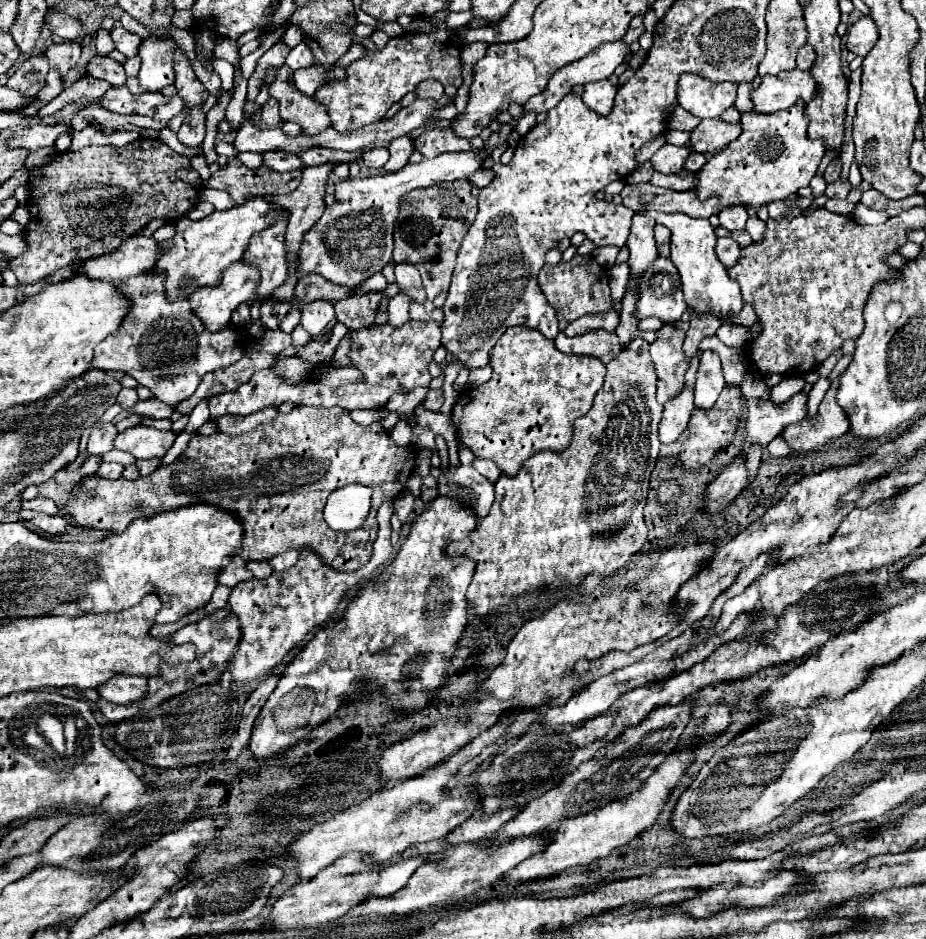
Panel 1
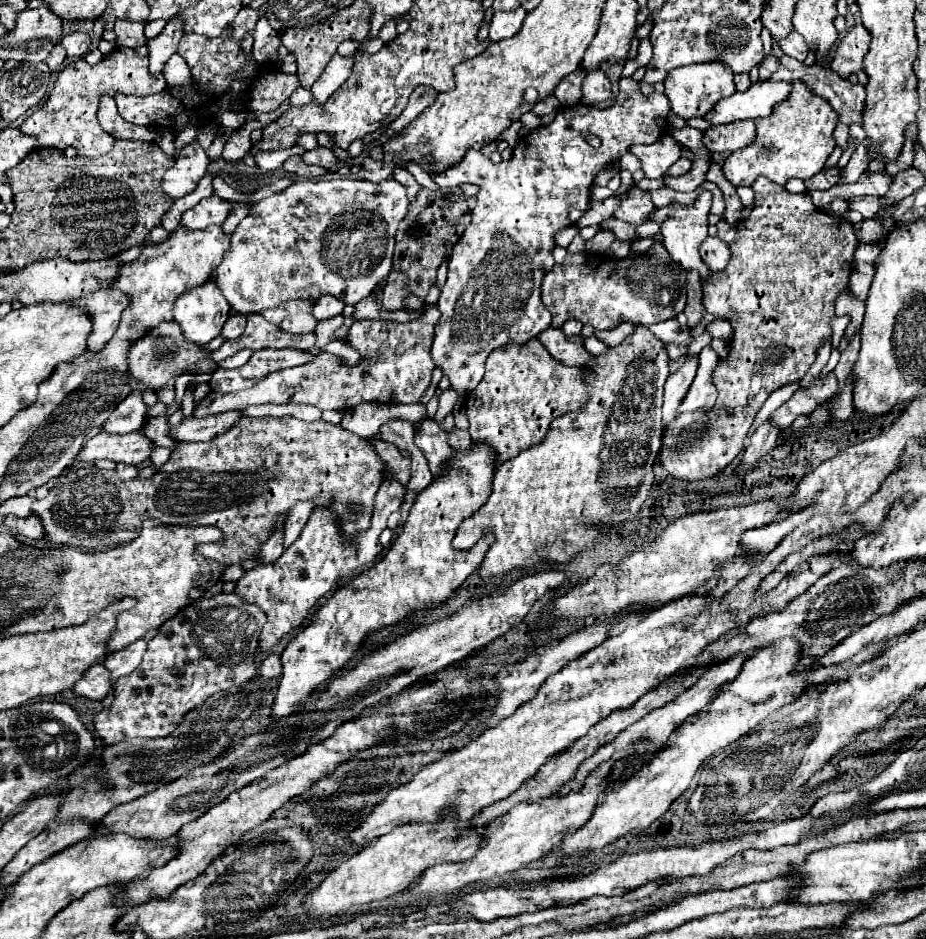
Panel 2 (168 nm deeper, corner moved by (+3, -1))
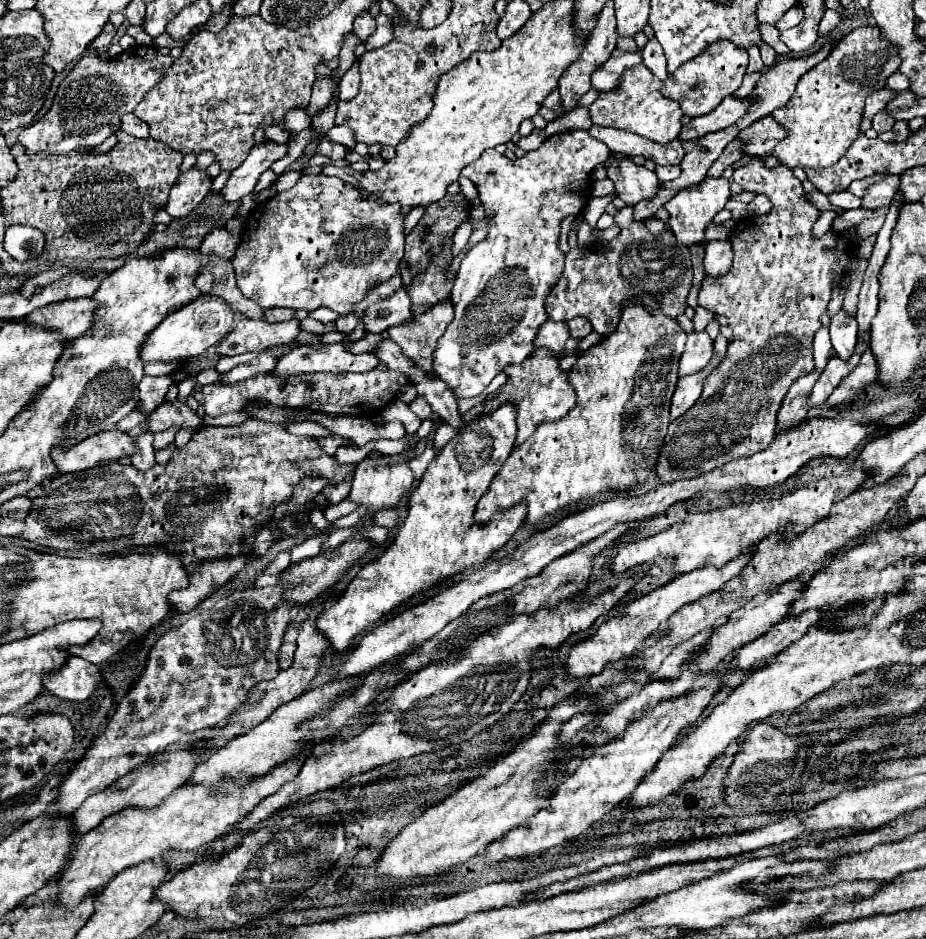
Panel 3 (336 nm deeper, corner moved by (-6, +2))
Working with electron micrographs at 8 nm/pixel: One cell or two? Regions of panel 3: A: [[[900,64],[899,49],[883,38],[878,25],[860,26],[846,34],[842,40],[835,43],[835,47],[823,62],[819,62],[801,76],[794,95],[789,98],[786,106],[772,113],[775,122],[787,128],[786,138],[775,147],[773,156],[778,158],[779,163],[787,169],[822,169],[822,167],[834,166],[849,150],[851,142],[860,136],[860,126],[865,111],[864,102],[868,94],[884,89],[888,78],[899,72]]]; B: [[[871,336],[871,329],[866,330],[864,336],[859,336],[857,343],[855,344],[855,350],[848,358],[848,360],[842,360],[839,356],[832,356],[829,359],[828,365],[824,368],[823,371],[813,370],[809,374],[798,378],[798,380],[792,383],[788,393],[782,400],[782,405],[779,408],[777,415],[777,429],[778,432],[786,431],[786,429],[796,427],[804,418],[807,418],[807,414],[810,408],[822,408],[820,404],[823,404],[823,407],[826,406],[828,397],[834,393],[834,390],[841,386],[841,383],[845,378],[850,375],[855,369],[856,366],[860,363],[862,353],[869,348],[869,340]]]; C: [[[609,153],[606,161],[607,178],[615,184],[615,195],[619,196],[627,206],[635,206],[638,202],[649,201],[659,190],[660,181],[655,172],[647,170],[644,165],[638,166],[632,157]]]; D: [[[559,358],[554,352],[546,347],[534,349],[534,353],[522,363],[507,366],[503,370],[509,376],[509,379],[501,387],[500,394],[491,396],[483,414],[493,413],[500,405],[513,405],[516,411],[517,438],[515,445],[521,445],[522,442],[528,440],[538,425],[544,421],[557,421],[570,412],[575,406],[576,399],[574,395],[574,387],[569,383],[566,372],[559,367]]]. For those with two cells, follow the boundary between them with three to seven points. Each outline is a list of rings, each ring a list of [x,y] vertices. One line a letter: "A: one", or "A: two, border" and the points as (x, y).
A: one
B: two, border (821, 371), (806, 399), (806, 402), (811, 407)
C: one
D: one

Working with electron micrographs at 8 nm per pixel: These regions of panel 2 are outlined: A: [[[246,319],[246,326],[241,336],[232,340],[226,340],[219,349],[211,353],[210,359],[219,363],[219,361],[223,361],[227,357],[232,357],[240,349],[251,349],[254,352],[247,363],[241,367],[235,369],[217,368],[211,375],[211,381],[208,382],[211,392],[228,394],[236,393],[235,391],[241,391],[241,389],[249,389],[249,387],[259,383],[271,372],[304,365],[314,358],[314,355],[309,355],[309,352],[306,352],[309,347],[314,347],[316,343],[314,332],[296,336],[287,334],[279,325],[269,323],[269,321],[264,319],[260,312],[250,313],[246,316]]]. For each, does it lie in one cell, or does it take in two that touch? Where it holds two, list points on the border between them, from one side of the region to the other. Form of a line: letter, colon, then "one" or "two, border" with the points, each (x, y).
A: two, border (305, 350), (296, 347), (266, 347), (258, 348), (254, 351)

